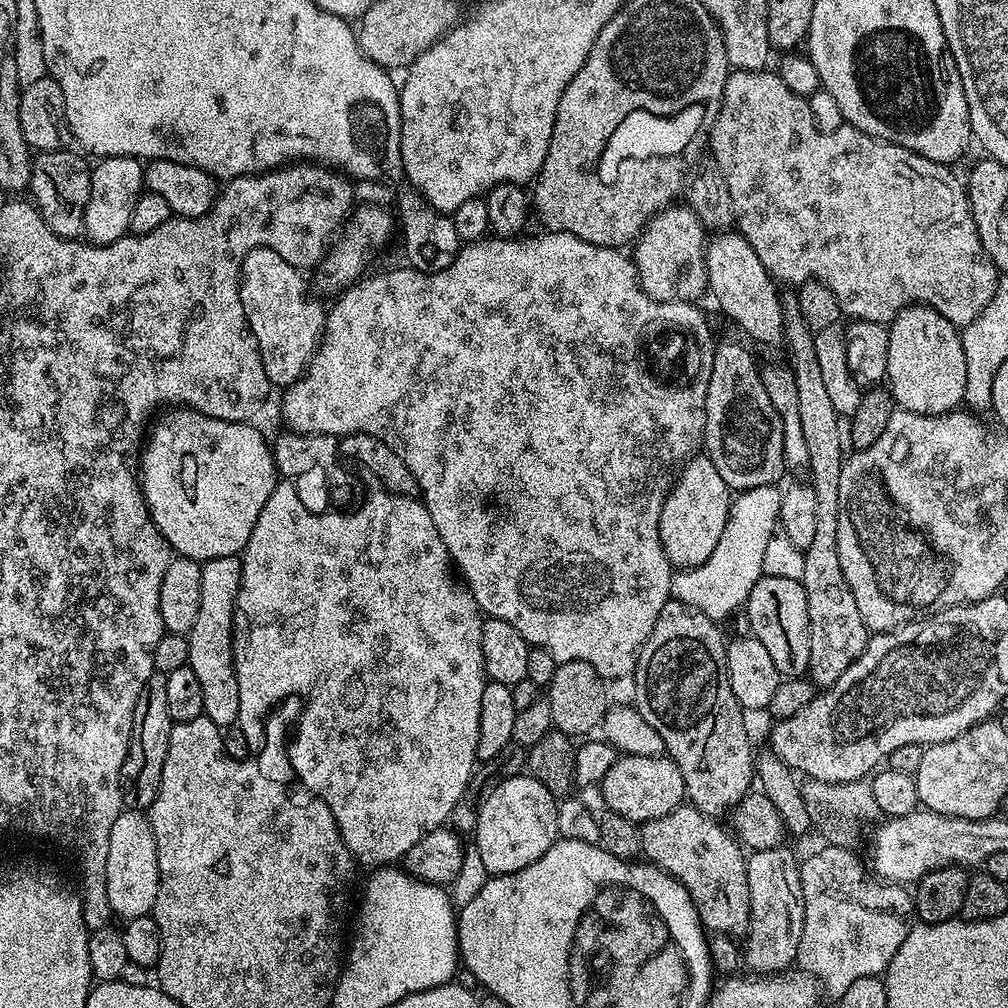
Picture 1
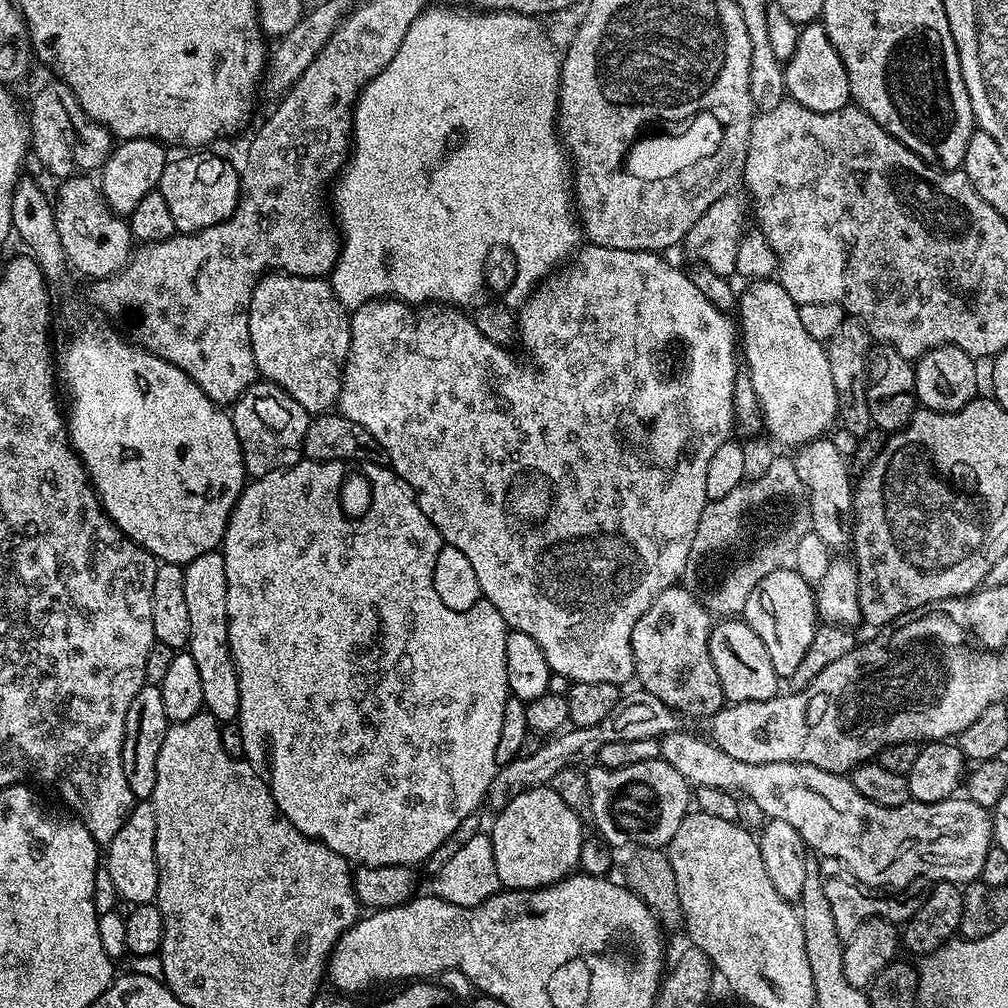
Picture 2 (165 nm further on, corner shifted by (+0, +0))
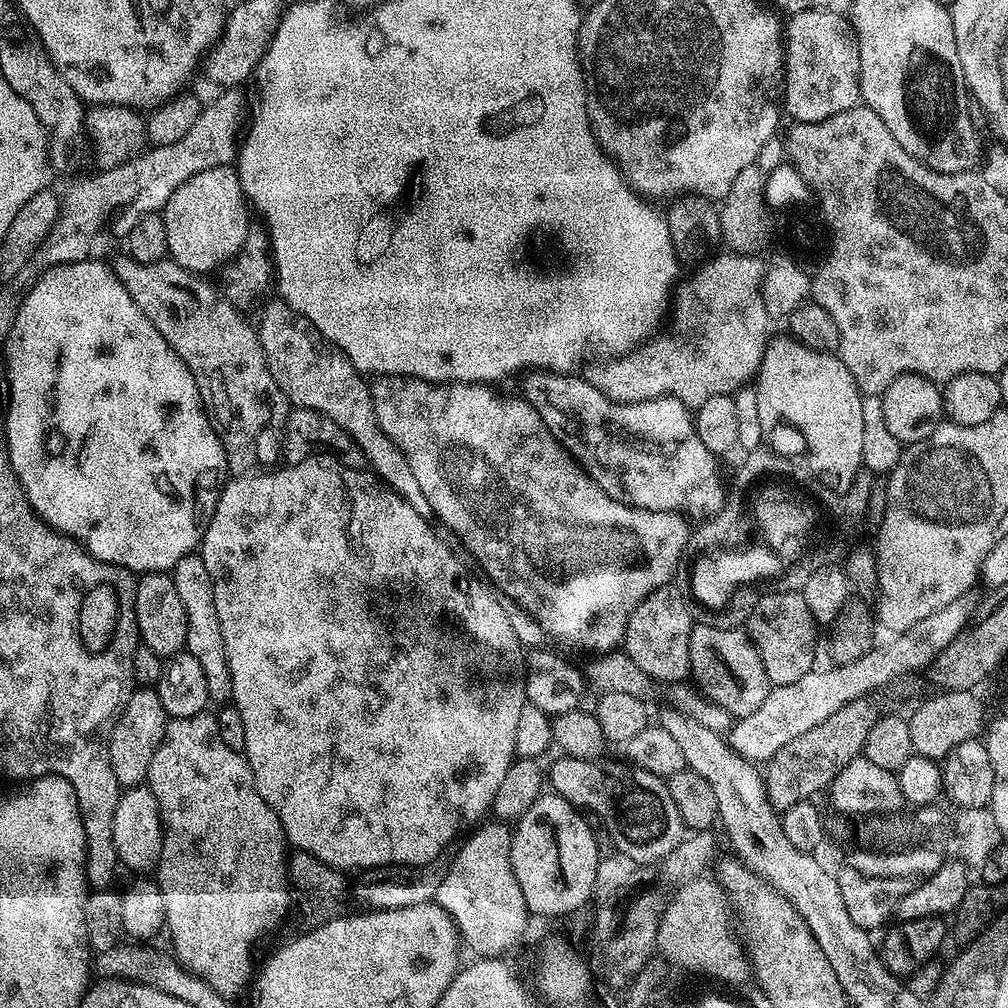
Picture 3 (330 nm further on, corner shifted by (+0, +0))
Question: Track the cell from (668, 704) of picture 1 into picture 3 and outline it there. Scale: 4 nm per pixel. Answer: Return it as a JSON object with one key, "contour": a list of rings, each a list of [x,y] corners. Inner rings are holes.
{"contour":[[[675,583],[664,584],[658,590],[651,592],[630,614],[622,641],[623,651],[652,680],[663,682],[665,685],[687,681],[692,670],[690,634],[694,617],[688,609],[687,602],[684,601],[683,594],[676,587]]]}

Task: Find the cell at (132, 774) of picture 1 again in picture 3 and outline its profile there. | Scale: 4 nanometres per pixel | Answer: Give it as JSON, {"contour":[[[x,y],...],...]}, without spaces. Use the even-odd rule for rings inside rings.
{"contour":[[[140,686],[133,691],[108,739],[110,766],[114,766],[114,778],[118,778],[121,789],[139,788],[147,781],[154,750],[158,750],[162,742],[169,719],[155,687]]]}

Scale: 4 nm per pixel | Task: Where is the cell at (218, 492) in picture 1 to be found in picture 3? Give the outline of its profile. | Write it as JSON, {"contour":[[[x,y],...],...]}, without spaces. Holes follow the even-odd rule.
{"contour":[[[89,258],[73,264],[63,264],[43,272],[34,287],[22,297],[18,318],[14,318],[12,334],[2,346],[8,363],[8,417],[2,431],[8,439],[8,457],[24,493],[33,509],[51,526],[80,541],[96,560],[127,568],[133,574],[168,572],[184,556],[193,555],[200,547],[204,531],[216,509],[220,490],[226,483],[224,444],[212,427],[209,413],[200,396],[194,374],[178,358],[178,354],[162,338],[162,334],[146,318],[134,298],[126,294],[126,286],[118,282],[107,263]]]}

